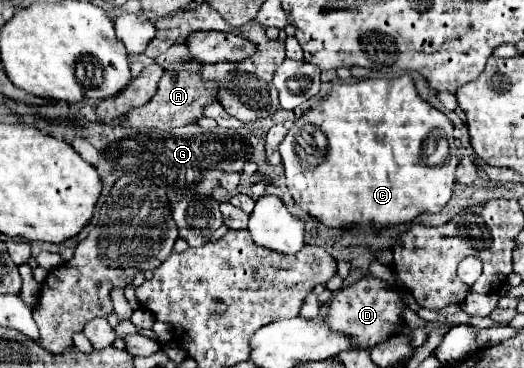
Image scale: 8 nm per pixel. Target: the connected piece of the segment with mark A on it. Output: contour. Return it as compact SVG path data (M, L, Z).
M194 60L180 62L174 68L164 72L164 76L158 84L158 92L154 94L154 98L148 104L144 104L142 108L130 110L128 116L124 116L124 118L114 118L114 120L94 118L94 122L110 124L110 126L124 126L128 122L130 128L158 128L158 130L170 130L176 126L192 124L202 116L202 108L206 104L216 102L216 84L202 82L198 78L198 70L200 70L200 64Z

